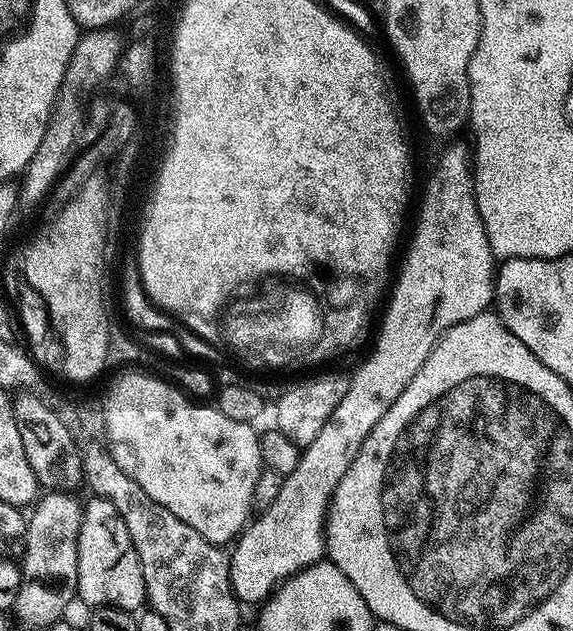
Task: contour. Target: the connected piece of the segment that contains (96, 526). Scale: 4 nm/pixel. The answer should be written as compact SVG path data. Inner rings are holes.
M92 496L84 504L82 526L78 530L78 596L93 608L121 608L135 613L146 604L142 562L122 514L114 510L114 502Z

